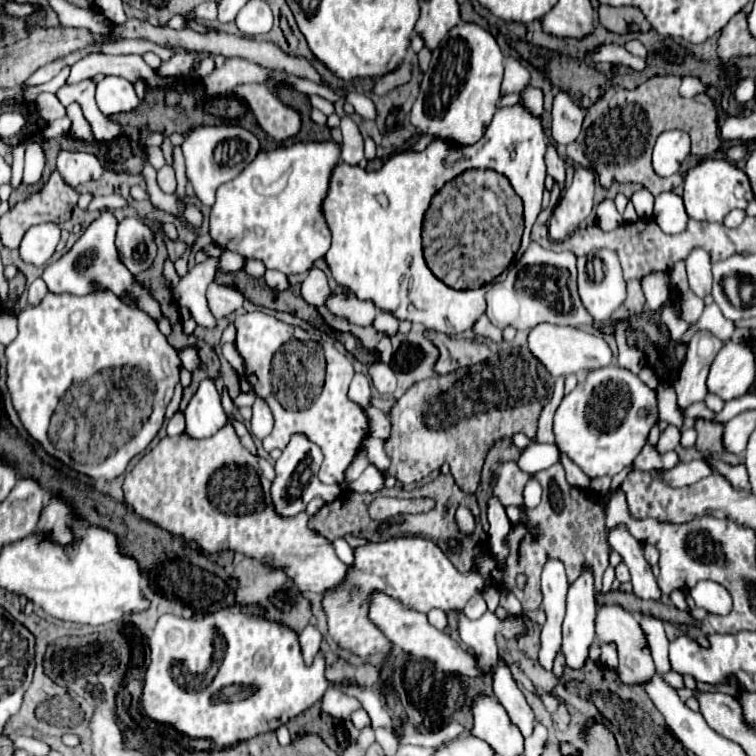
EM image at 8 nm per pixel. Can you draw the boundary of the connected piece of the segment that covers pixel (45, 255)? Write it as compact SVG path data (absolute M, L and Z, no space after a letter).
M44 222L30 226L20 242L18 254L24 262L34 264L34 266L44 266L50 256L56 250L56 244L60 242L60 228L58 224Z

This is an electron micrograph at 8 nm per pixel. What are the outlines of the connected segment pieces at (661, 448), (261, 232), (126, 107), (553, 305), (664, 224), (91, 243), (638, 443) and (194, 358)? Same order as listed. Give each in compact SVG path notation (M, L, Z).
M668 425L667 428L660 434L657 444L657 449L661 454L665 453L665 449L677 447L680 444L681 433L679 429L673 425Z
M298 142L292 146L282 146L276 148L272 152L260 152L258 158L254 162L250 162L250 166L246 166L246 170L242 170L242 174L238 174L238 178L222 184L216 192L216 204L212 206L210 212L210 236L214 240L216 246L224 248L224 250L232 250L242 254L244 258L256 258L262 260L266 268L274 268L274 270L282 270L284 274L300 274L312 268L314 260L324 258L326 250L330 248L330 230L326 230L326 222L322 218L322 198L326 198L326 190L328 190L328 182L330 182L330 170L340 162L340 146L336 142Z
M104 76L96 84L96 102L102 114L132 112L140 100L136 98L134 86L118 76Z
M530 242L528 250L522 254L522 258L514 260L508 270L506 278L500 282L494 282L492 288L486 294L486 316L490 322L498 328L514 326L516 330L532 330L534 326L548 322L548 324L558 324L558 326L578 326L578 328L588 328L592 326L590 314L586 314L578 294L572 290L576 288L576 256L572 252L552 252L542 248L536 242Z
M662 192L654 200L654 220L666 234L678 234L688 224L688 214L682 196L674 192Z
M102 210L100 216L92 224L88 224L84 234L76 240L76 244L60 260L46 266L42 278L48 284L48 290L54 292L54 294L68 292L68 294L84 296L84 294L94 294L94 290L108 290L108 292L114 292L120 298L128 296L150 318L160 320L162 310L160 310L160 304L154 300L150 288L136 282L136 278L130 274L130 270L122 264L122 260L118 256L118 250L116 250L116 244L114 244L116 228L118 228L116 216L110 210Z
M606 366L590 370L584 378L578 380L576 388L570 394L564 394L556 414L554 414L554 436L558 450L568 454L568 458L590 478L596 476L614 476L624 466L632 464L634 458L646 444L650 428L656 424L656 414L640 416L640 410L656 404L656 390L648 388L636 374L620 366Z
M186 348L180 352L180 358L182 358L182 366L190 372L194 372L198 366L200 366L200 356L196 352L196 348Z

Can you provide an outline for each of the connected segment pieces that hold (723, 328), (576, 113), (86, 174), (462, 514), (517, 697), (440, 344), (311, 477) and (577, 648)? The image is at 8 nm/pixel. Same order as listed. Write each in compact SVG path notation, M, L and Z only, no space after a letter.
M710 304L710 306L704 308L702 316L694 324L690 324L690 328L680 336L678 342L686 344L694 336L694 332L700 332L700 330L708 330L714 336L718 336L722 342L728 342L730 336L732 336L732 332L736 330L736 326L734 326L732 320L728 320L728 318L722 316L722 312L718 310L718 306Z
M564 92L554 98L552 138L556 144L570 144L578 138L587 109L576 106Z
M64 150L58 154L58 172L68 186L76 188L90 180L98 180L104 172L104 166L94 154Z
M460 506L460 508L456 510L456 524L458 524L458 528L460 528L462 534L470 536L470 534L474 532L474 524L476 524L474 514L472 514L466 506Z
M502 660L498 662L494 670L494 696L502 704L502 708L508 712L510 720L520 728L522 736L528 738L534 728L534 712L528 706L524 694L518 690L516 682L512 680L508 664Z
M424 332L424 336L436 344L440 358L434 364L434 370L438 374L450 374L456 368L464 368L464 366L472 366L476 362L482 362L488 358L490 350L486 344L474 342L474 340L450 340L446 336L438 336L432 338L432 332Z
M292 434L288 446L284 448L282 456L276 460L276 480L272 484L272 500L282 516L294 516L302 510L306 510L306 504L314 498L320 496L326 502L338 498L340 486L326 486L318 480L318 468L322 464L322 450L310 442L304 434Z
M584 570L568 590L566 618L562 624L562 654L566 666L572 670L580 670L588 658L588 650L596 638L596 610L592 574L590 570Z

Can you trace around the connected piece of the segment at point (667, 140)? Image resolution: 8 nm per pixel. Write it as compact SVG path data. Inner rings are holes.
M668 130L658 136L652 154L654 172L660 176L672 176L680 170L682 162L690 156L690 136L682 130Z

